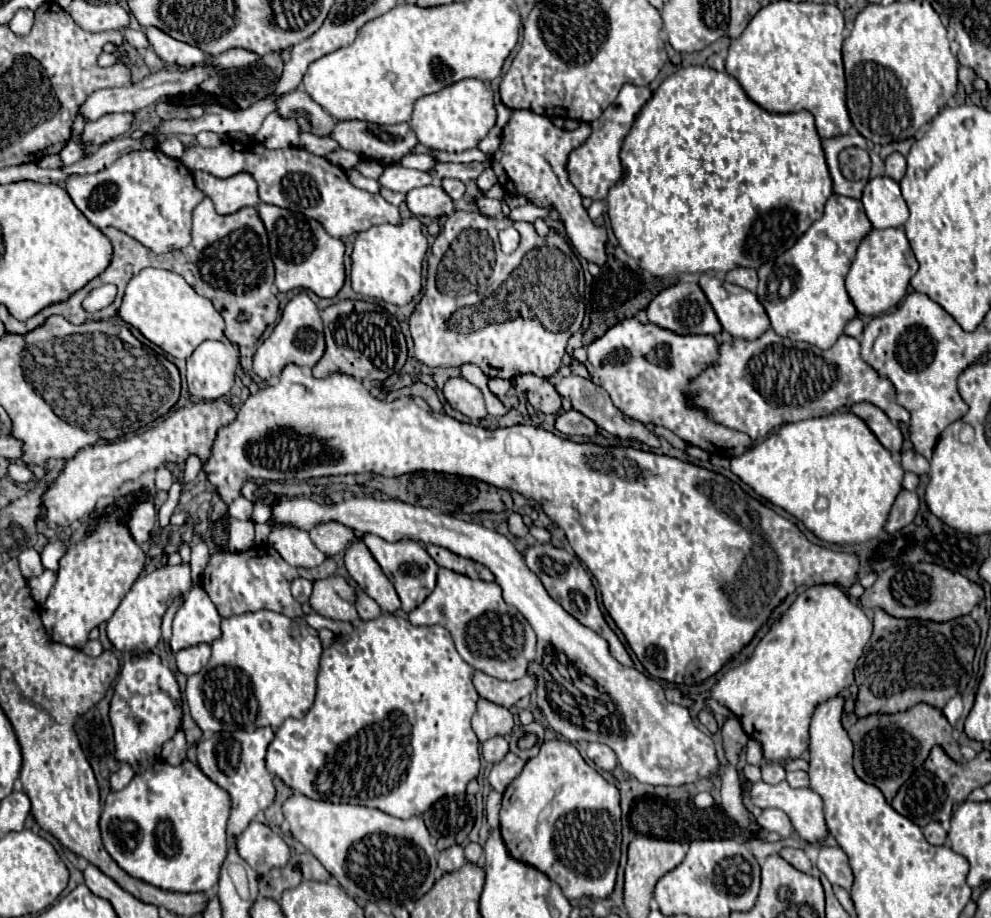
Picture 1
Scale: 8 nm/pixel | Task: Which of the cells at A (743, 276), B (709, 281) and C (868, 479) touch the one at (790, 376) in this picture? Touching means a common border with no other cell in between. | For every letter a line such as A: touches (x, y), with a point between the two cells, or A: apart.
A: apart
B: touches (753, 339)
C: touches (799, 421)

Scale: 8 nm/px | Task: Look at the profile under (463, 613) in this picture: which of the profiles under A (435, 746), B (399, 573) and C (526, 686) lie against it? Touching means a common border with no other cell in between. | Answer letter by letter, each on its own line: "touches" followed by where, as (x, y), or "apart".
A: touches (450, 637)
B: touches (429, 593)
C: touches (498, 678)

